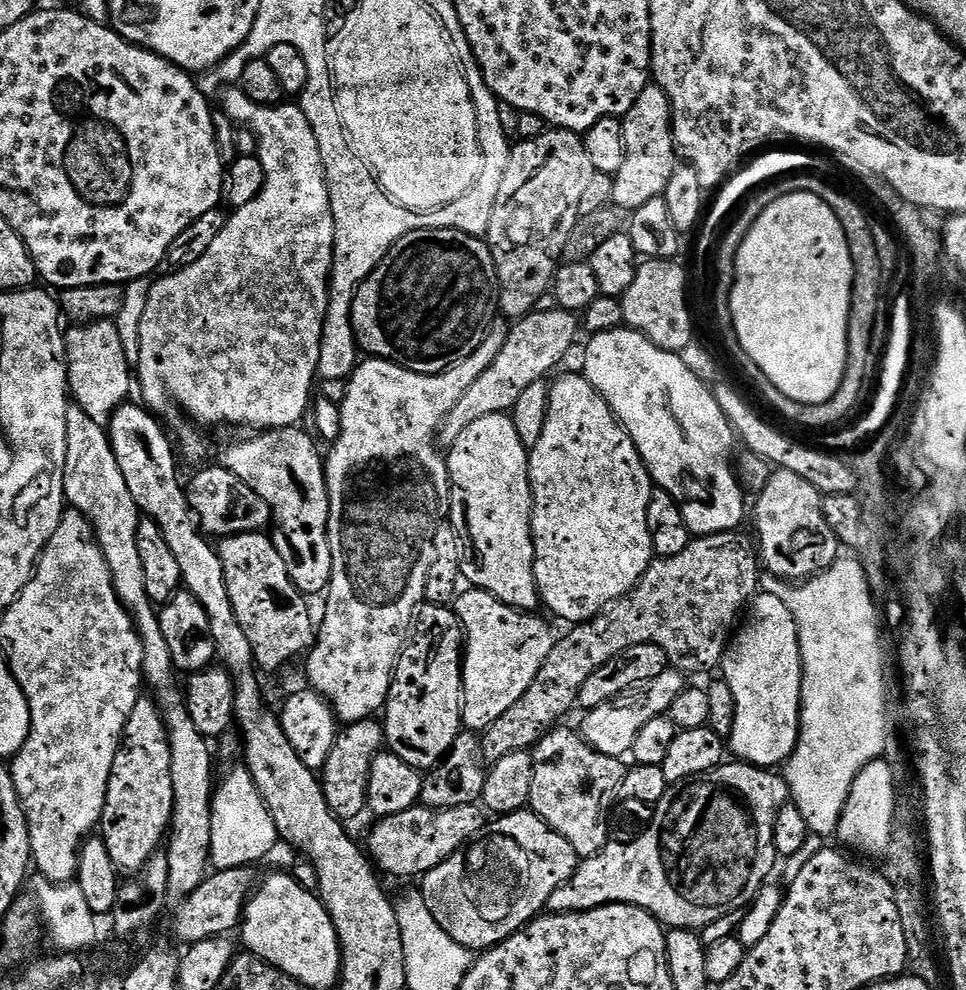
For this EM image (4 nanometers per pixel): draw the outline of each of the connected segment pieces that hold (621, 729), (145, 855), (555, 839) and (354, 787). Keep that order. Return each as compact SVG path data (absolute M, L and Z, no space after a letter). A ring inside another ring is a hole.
M669 670L658 674L658 678L650 678L650 682L642 682L636 688L619 692L585 715L588 717L584 720L584 728L582 727L584 740L596 752L617 758L627 757L631 753L634 738L638 738L638 730L642 730L646 722L667 714L674 698L678 698L685 687L685 673Z
M142 698L130 710L120 749L110 770L104 813L98 835L106 844L117 873L131 878L161 847L172 823L174 790L170 782L170 748L164 717L152 698Z
M521 810L519 812L511 812L509 816L502 816L485 823L479 836L475 836L473 840L469 840L467 844L460 847L457 852L450 854L450 858L446 858L446 862L442 862L438 866L434 866L434 870L430 870L422 878L422 891L424 901L426 902L426 910L430 910L430 914L434 914L434 922L438 922L438 926L442 926L442 930L446 930L446 934L450 934L450 938L454 938L454 942L458 942L463 948L469 950L487 950L500 944L506 938L510 938L514 933L519 932L526 924L531 924L547 909L550 894L554 894L554 890L558 890L558 886L562 886L576 872L578 857L574 846L570 846L570 842L566 842L566 838L562 838L562 834L558 834L553 828L547 824L542 817L537 816L531 810Z
M376 718L345 724L336 733L336 741L322 769L324 797L339 820L351 822L355 816L365 815L368 802L368 778L372 760L380 755L384 743L384 729Z

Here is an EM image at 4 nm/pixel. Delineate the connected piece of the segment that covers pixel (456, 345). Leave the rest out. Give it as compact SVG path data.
M418 229L413 233L408 233L394 242L392 248L380 264L370 275L361 282L357 288L352 304L351 322L353 334L356 338L356 347L361 353L367 354L372 358L389 360L406 370L414 370L418 374L438 374L451 368L462 358L470 358L478 346L482 346L482 338L486 338L488 327L492 324L498 312L498 281L496 279L496 267L492 251L488 249L487 243L481 237L471 236L462 230L448 229Z

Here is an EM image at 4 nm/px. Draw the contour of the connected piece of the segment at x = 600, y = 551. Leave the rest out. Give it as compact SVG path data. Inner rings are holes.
M579 371L568 372L565 376L558 377L556 381L554 379L551 381L542 434L536 445L531 448L528 458L528 477L532 483L532 541L536 551L534 574L536 575L536 588L540 591L540 599L545 609L548 607L554 615L569 620L569 625L583 624L585 620L594 619L602 609L613 604L621 596L625 596L641 580L645 570L652 565L654 553L650 530L646 526L646 510L650 506L654 481L628 431L617 420L610 406L596 393L596 387Z

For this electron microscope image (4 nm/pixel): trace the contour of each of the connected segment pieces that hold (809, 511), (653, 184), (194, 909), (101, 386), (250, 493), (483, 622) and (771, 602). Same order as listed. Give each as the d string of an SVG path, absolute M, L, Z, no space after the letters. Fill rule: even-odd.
M776 468L769 475L766 486L755 497L755 500L756 532L760 535L758 556L763 567L771 575L785 582L803 582L817 576L819 572L825 572L841 555L842 545L836 539L834 530L830 530L824 517L822 493L814 486L810 486L810 482L806 482L806 478L798 478L798 474L790 474L790 470L785 468Z
M655 86L644 88L642 94L638 94L638 102L634 102L622 118L622 123L626 158L611 181L611 203L617 209L632 214L651 199L663 197L666 186L673 183L675 177L672 175L676 172L678 149L672 139L672 107L668 95Z
M251 867L213 871L205 876L198 890L194 890L179 901L180 909L172 920L172 932L184 946L191 946L215 936L227 937L232 934L228 932L234 931L235 928L237 931L241 927L244 908L258 880L258 876L252 872L255 871Z
M115 319L93 320L92 323L77 323L64 333L71 399L75 407L81 408L87 417L101 426L107 425L116 409L129 399L128 391L134 388L130 356L128 360L128 352L124 349L124 340L116 324Z
M223 466L204 468L192 481L187 481L188 505L198 517L201 529L210 531L216 538L227 538L241 532L263 533L270 524L269 509L250 486L240 481L232 469Z
M469 587L467 591L461 591L454 600L456 617L464 627L460 718L467 731L480 734L530 690L530 682L542 670L558 636L540 614L521 612L480 588Z
M757 591L747 605L742 623L728 641L723 668L722 679L728 684L736 707L731 755L733 752L737 761L756 768L779 769L792 756L798 742L801 682L796 623L782 598Z

